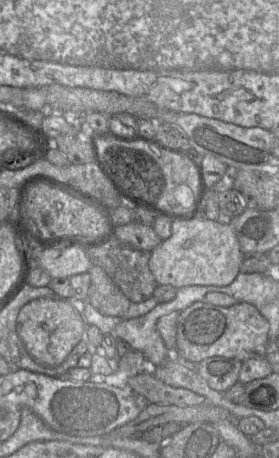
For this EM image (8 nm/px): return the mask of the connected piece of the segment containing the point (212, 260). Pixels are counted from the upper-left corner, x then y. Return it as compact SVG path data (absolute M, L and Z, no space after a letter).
M197 217L172 221L171 236L151 251L149 268L157 284L168 284L177 289L190 285L231 284L240 273L244 253L230 220L213 221Z

